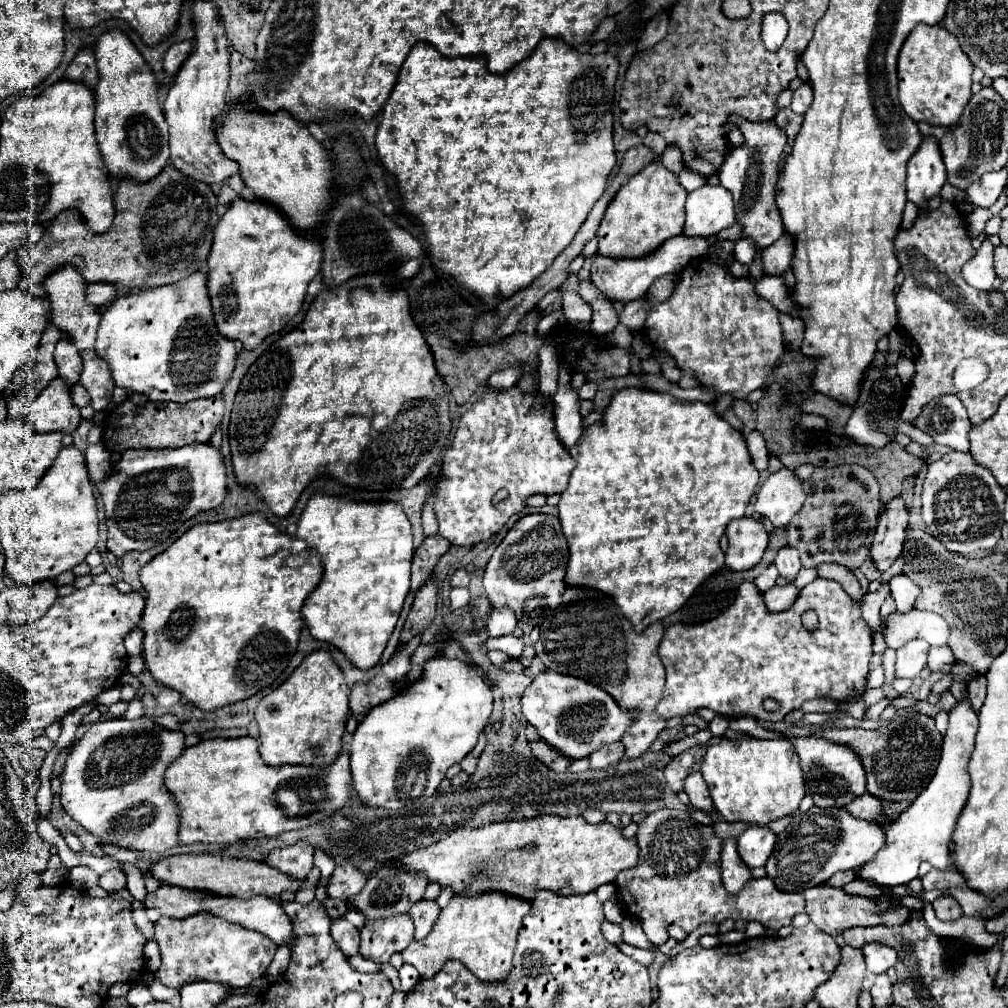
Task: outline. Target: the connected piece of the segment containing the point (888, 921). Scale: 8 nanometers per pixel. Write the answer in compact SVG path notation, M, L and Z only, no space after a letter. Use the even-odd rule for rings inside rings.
M816 886L804 892L806 898L806 914L812 918L816 926L820 926L828 934L840 934L840 932L857 926L902 926L906 920L910 920L910 910L902 904L892 904L888 908L878 908L872 898L848 894L842 888L832 886Z

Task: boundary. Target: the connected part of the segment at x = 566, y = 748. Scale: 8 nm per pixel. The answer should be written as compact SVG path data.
M544 670L522 696L522 712L540 738L568 760L588 758L604 744L618 742L630 726L630 712L622 710L602 688L566 674Z

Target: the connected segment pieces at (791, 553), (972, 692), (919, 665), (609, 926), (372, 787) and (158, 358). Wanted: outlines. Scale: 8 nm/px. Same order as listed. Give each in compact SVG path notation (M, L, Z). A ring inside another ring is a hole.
M784 546L778 550L778 556L774 560L774 566L778 568L780 576L784 576L790 584L796 580L796 574L798 570L802 568L800 564L800 558L798 558L798 550L790 548L790 546Z
M979 675L973 678L968 684L969 700L974 702L972 708L976 713L979 713L985 697L986 697L987 680L985 676Z
M912 640L904 644L898 650L898 658L896 658L896 678L916 678L926 666L928 648L930 644L922 640Z
M604 922L604 924L602 924L602 934L604 934L604 938L606 938L608 942L612 942L612 944L622 942L622 930L620 930L618 924Z
M434 658L424 664L422 680L414 682L406 692L374 706L358 724L350 744L350 770L352 786L364 806L370 808L400 808L406 800L432 796L446 770L476 746L478 736L490 724L492 716L492 688L484 676L470 664L448 658Z
M194 272L180 282L118 298L104 310L94 352L106 360L116 386L158 402L190 402L222 392L240 346L218 334L206 292L206 274Z

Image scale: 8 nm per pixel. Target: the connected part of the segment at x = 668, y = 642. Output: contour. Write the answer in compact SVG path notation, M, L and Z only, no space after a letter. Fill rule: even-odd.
M816 578L812 584L800 590L794 606L780 614L768 612L756 584L744 582L738 588L732 606L718 618L712 618L698 626L670 626L660 642L660 658L666 670L664 696L658 704L658 714L662 718L668 720L672 716L684 716L690 710L710 708L730 718L752 714L758 720L780 722L788 712L798 710L802 702L812 698L830 698L842 702L852 696L860 696L866 688L866 676L870 670L872 632L860 616L858 602L854 602L838 582ZM806 610L814 610L818 614L816 630L806 630L802 626L800 616ZM766 698L776 700L780 708L776 712L764 710L762 702Z

